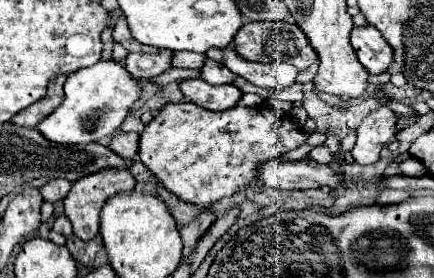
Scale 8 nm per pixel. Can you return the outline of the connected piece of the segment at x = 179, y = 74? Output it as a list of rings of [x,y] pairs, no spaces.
[[[171,67],[167,69],[161,77],[155,77],[151,81],[159,83],[159,85],[167,85],[167,83],[173,83],[173,81],[185,81],[185,79],[199,79],[201,73],[197,69],[177,69],[177,67]]]

